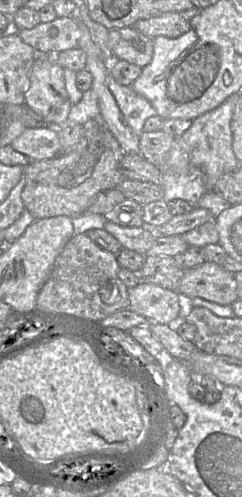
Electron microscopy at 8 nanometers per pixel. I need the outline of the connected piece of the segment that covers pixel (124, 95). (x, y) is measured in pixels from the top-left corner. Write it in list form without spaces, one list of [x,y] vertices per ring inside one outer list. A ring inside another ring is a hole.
[[[111,74],[108,87],[126,123],[136,135],[140,136],[144,122],[149,117],[157,115],[156,110],[146,98],[135,93],[131,86],[117,83]]]

